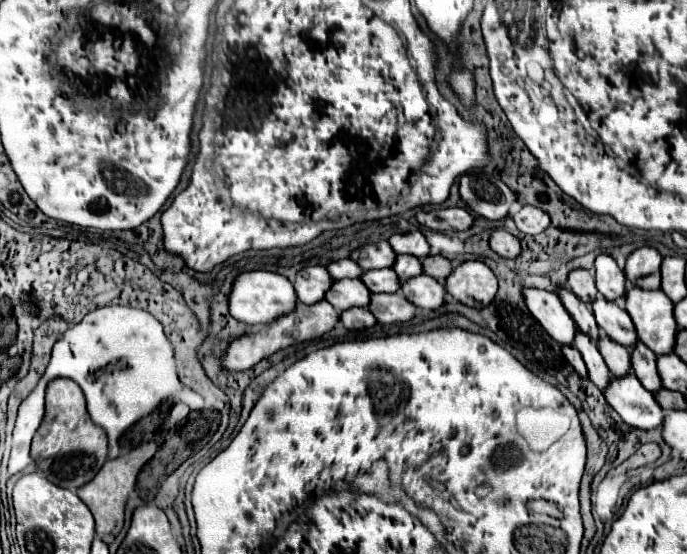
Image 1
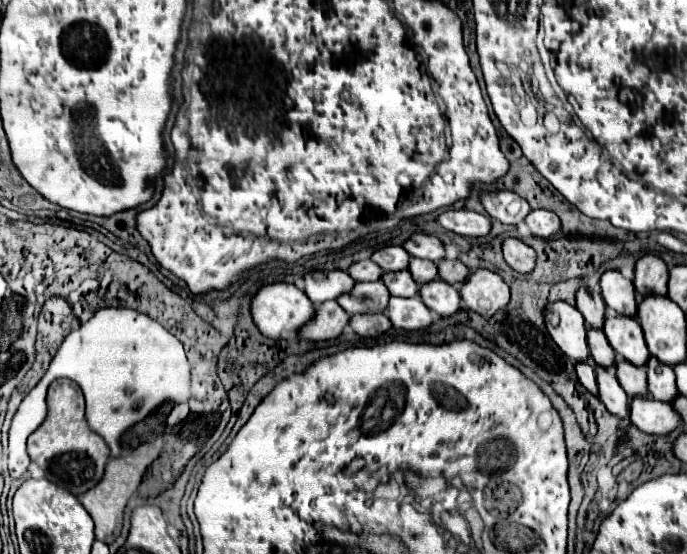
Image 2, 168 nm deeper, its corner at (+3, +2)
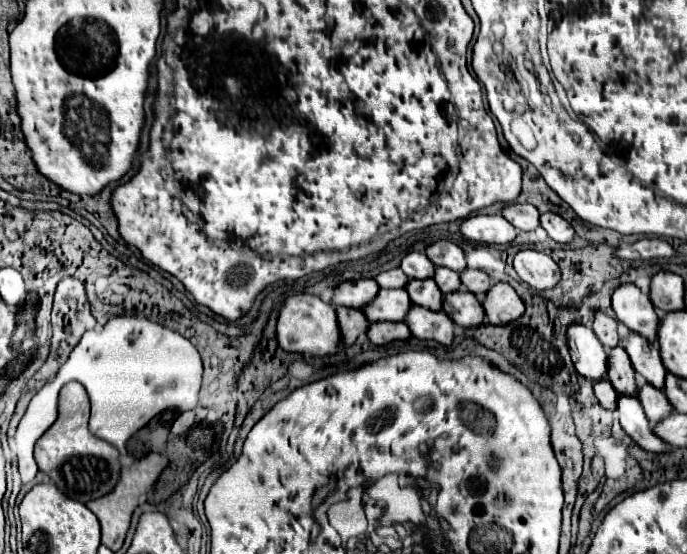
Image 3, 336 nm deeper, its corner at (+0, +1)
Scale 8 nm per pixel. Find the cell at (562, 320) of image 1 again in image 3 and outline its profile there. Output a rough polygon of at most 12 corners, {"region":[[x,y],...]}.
{"region":[[571,325],[575,369],[591,381],[605,379],[609,353],[595,333]]}

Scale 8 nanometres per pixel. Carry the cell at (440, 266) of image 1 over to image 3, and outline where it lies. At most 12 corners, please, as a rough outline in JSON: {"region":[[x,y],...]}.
{"region":[[465,269],[461,281],[475,295],[485,295],[491,277],[477,269]]}

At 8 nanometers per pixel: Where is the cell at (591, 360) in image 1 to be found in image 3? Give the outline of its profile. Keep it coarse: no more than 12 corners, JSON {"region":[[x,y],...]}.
{"region":[[619,395],[623,431],[647,453],[669,453],[641,403]]}

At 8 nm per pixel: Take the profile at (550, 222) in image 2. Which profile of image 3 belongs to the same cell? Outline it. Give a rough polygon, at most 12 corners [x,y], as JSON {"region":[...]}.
{"region":[[541,215],[541,227],[557,243],[569,243],[575,229],[561,215]]}

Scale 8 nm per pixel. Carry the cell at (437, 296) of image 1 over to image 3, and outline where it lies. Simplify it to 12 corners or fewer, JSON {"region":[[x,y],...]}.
{"region":[[469,291],[445,295],[443,309],[459,327],[481,327],[483,305]]}

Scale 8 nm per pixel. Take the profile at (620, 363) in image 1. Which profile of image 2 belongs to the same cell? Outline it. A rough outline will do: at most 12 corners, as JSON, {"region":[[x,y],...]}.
{"region":[[616,358],[616,378],[628,396],[648,396],[644,366]]}

